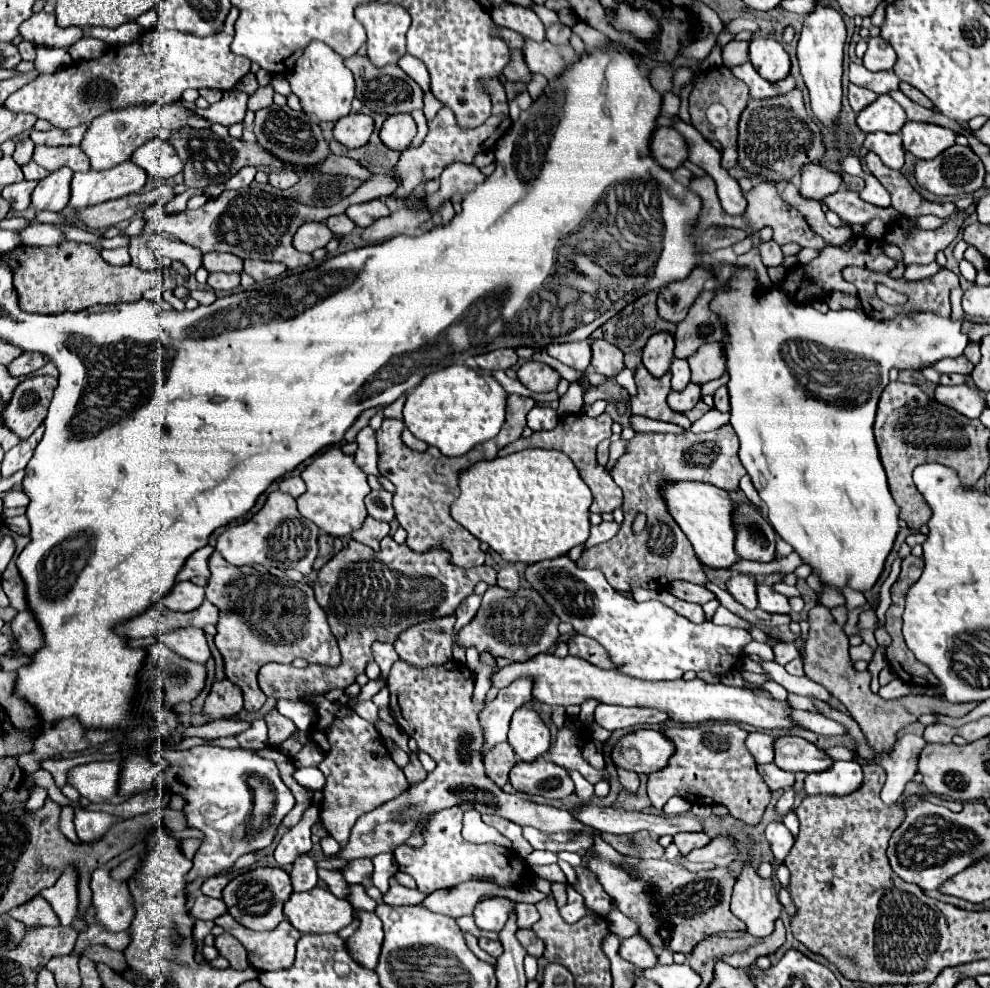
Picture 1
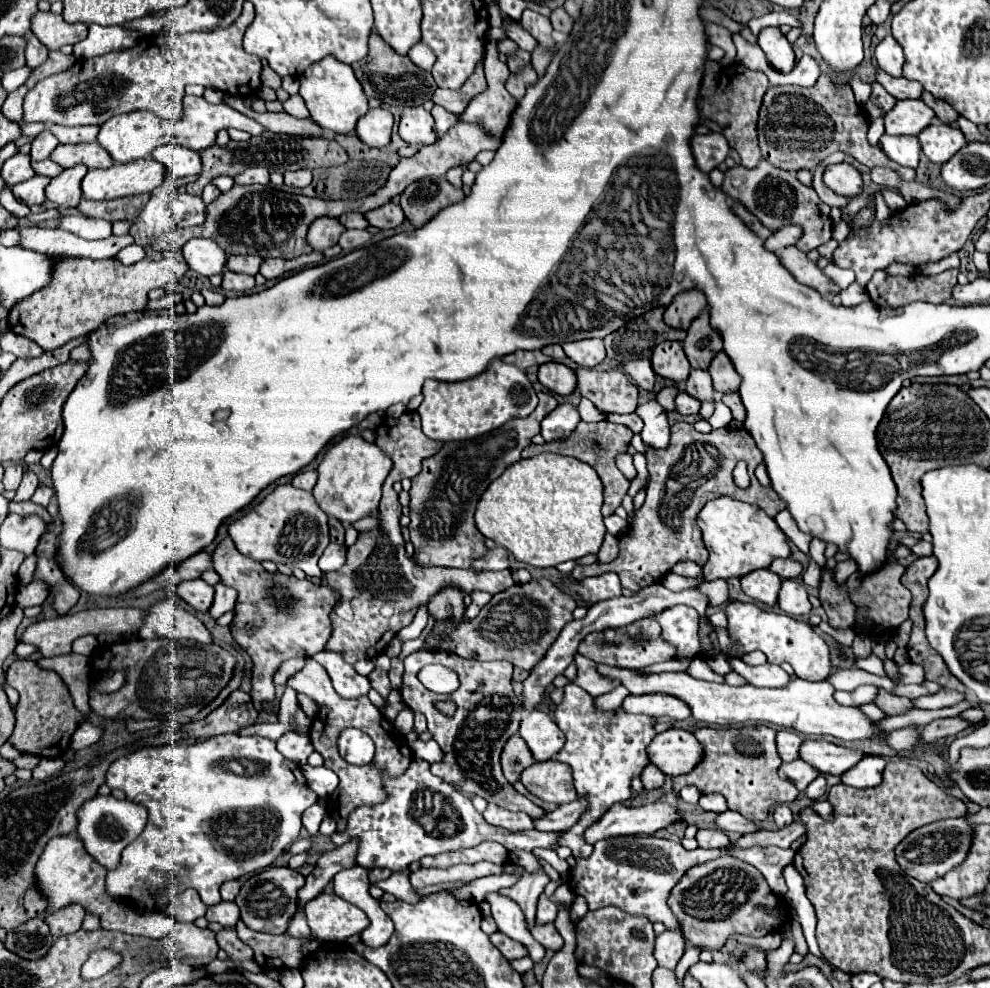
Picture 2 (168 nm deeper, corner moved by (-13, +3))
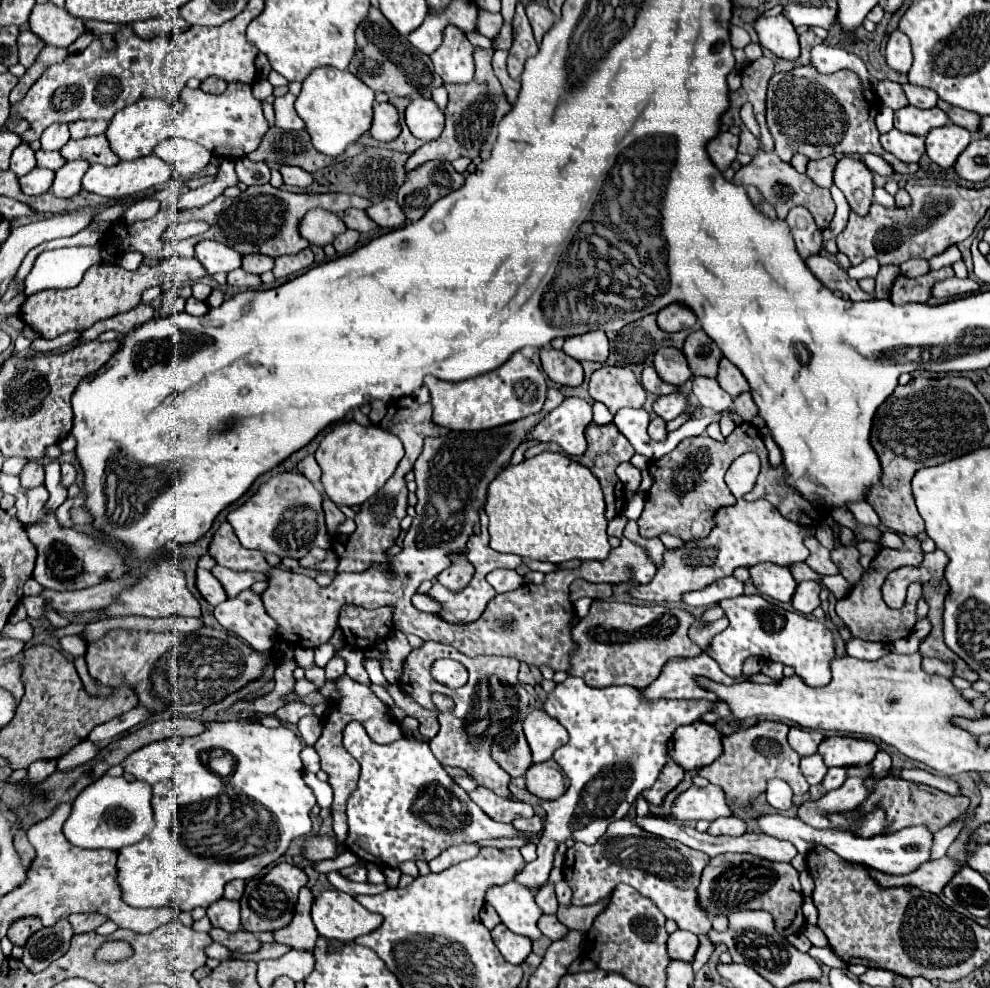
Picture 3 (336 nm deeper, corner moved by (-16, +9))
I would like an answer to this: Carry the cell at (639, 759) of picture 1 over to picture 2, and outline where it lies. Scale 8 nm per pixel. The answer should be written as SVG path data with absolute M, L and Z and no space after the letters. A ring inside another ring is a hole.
M669 728L653 738L649 744L649 762L667 776L691 772L701 760L703 748L697 738L679 728Z

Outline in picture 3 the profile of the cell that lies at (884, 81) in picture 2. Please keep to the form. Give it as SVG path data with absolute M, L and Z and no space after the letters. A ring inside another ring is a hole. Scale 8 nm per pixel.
M904 84L902 86L910 104L916 108L934 108L938 102L938 96L934 90L922 88L922 86L914 86L914 84Z

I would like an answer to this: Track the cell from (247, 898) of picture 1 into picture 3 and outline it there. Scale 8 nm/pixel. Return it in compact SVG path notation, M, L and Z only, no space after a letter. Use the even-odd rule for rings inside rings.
M276 864L266 876L262 878L252 878L246 882L246 890L244 890L244 882L242 880L234 880L226 884L224 890L224 898L228 900L240 900L242 906L242 928L248 932L274 932L280 930L284 926L290 924L292 916L294 916L294 906L298 902L298 892L300 888L304 888L308 882L308 876L304 874L304 870L296 864Z

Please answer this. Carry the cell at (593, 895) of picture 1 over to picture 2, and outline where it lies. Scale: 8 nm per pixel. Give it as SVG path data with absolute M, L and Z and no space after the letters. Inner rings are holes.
M619 836L619 838L609 838L607 842L601 840L595 844L595 850L589 858L577 858L577 866L571 870L569 874L569 886L575 894L585 896L589 910L597 910L597 908L605 908L605 906L617 906L619 910L625 910L627 914L637 914L637 916L645 916L651 922L663 922L669 930L677 930L679 922L673 916L673 912L667 906L667 896L671 892L671 888L679 882L679 878L695 864L701 862L709 862L721 856L721 850L691 850L687 852L681 842L673 842L673 840L659 840L653 836Z

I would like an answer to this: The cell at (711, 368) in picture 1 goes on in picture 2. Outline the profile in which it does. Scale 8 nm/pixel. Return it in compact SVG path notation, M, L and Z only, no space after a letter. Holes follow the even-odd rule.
M723 350L715 354L715 358L709 366L709 374L713 378L713 388L717 392L735 392L741 384L741 376L737 374L729 356Z

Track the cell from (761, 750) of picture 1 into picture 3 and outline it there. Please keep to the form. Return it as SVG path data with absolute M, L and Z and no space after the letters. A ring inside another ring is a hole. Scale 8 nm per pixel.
M792 726L790 732L788 732L788 742L790 742L790 746L792 746L800 756L810 756L810 754L814 754L824 738L826 738L826 736L824 736L822 732L802 730L802 728L798 728L798 726Z

